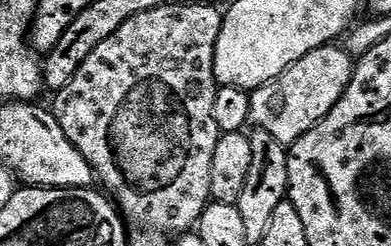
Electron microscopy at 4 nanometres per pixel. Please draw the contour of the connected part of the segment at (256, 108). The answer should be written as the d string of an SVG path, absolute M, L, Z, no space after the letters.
M333 43L303 55L303 59L287 67L274 81L252 90L250 122L257 129L267 131L267 135L275 135L279 143L287 147L294 145L329 114L335 103L339 103L343 91L347 91L351 83L354 64L354 58Z

